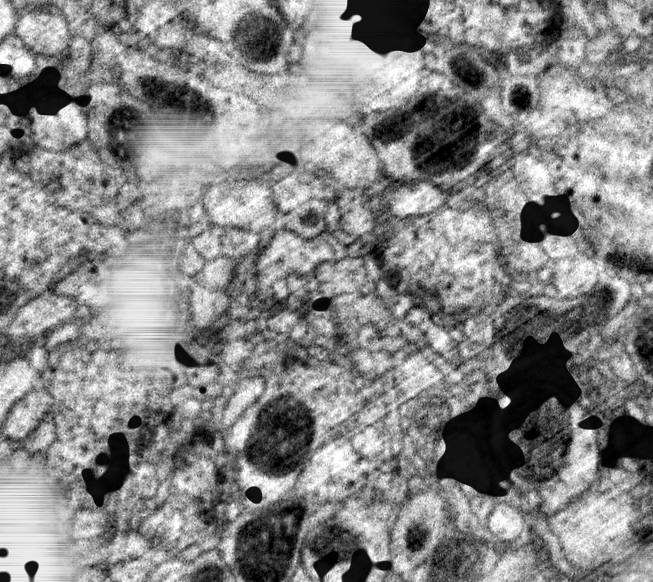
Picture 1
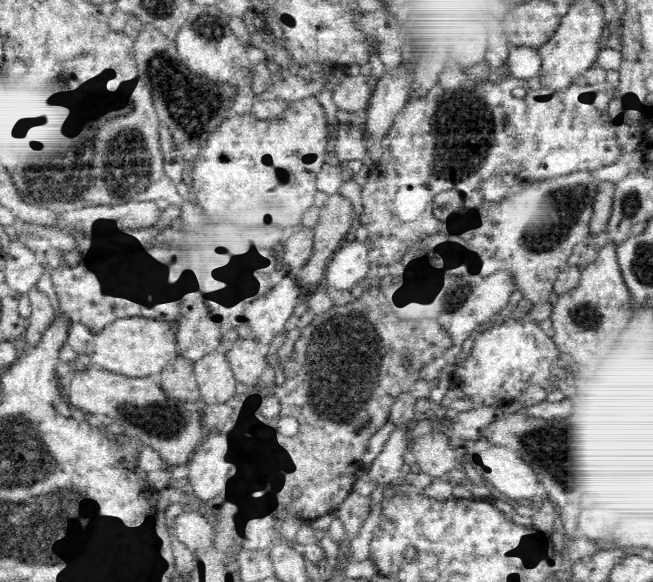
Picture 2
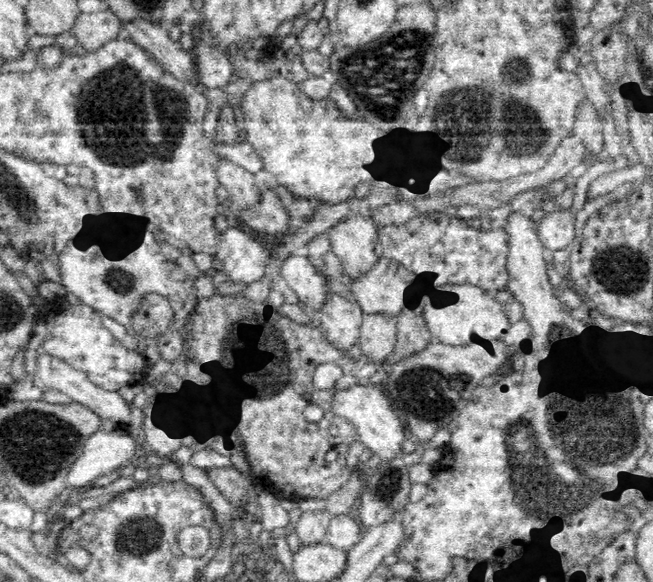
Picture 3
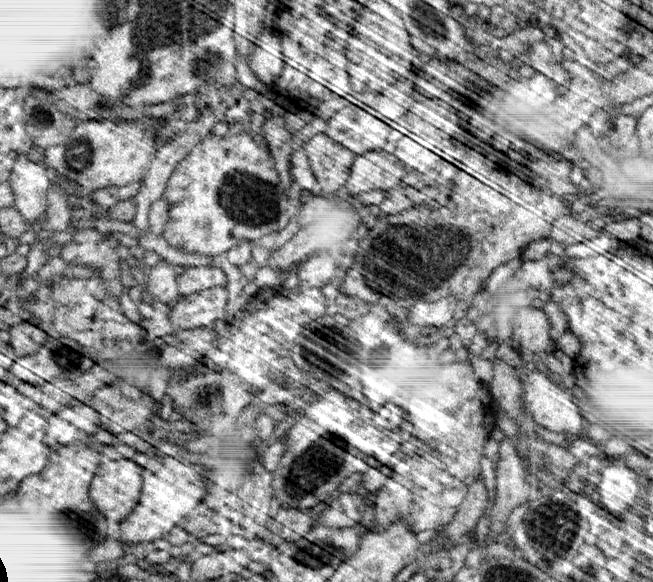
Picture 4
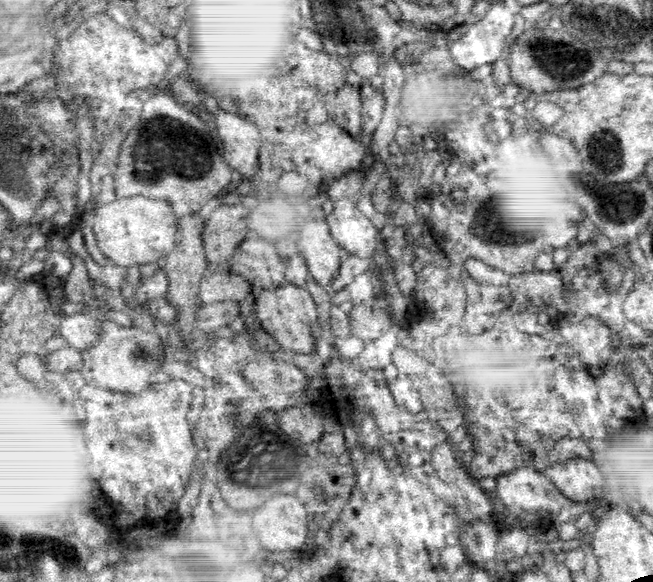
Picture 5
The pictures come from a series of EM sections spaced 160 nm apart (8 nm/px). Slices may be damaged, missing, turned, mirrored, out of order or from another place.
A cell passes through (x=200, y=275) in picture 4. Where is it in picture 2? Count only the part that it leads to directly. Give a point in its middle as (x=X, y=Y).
(x=351, y=145)

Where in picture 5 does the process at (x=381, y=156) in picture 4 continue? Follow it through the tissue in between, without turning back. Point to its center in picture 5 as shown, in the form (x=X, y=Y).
(x=322, y=252)

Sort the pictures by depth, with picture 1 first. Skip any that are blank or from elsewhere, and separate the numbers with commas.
1, 5, 3, 2, 4

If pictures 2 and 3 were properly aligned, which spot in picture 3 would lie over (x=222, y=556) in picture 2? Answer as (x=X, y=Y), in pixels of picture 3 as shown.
(x=386, y=528)

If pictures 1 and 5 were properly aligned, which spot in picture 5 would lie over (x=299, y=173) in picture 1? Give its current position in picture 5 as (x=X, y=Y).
(x=262, y=280)

